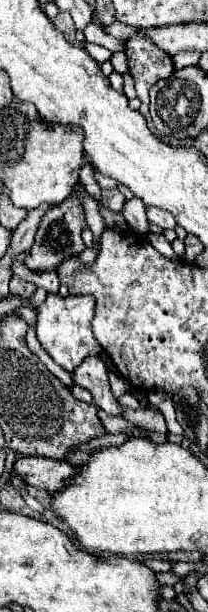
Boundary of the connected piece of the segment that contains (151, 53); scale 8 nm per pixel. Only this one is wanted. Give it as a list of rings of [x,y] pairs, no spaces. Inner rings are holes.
[[[135,34],[129,40],[125,40],[125,56],[129,66],[129,74],[135,80],[135,92],[137,98],[141,100],[141,108],[139,112],[143,114],[147,122],[148,128],[158,138],[171,144],[172,146],[180,146],[180,142],[174,141],[170,136],[159,135],[149,113],[149,88],[151,84],[155,84],[161,78],[169,78],[173,72],[172,58],[161,48],[157,48],[149,38],[145,38],[143,34]]]

